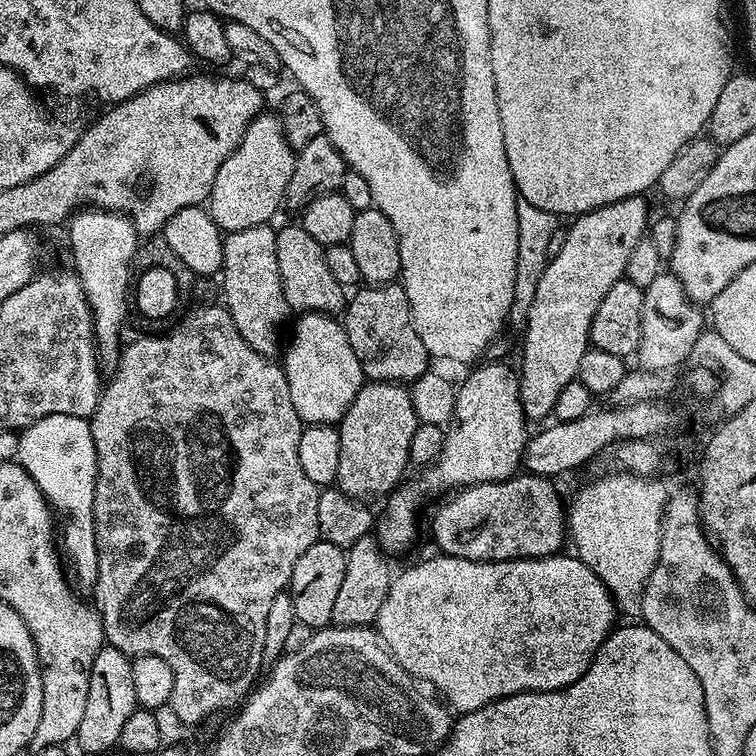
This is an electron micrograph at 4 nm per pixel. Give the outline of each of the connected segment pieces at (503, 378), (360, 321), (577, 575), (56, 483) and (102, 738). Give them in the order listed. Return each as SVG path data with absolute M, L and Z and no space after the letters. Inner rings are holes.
M487 362L481 368L476 368L461 383L456 390L456 405L452 421L447 425L444 433L444 445L438 457L433 464L427 465L423 469L424 480L417 484L408 484L404 482L399 485L387 497L388 505L384 508L384 517L377 519L374 524L374 536L379 540L380 547L385 553L404 552L416 540L416 511L420 508L420 503L427 496L436 496L439 492L443 494L451 493L453 490L459 490L468 487L469 484L489 484L499 480L510 480L517 475L524 458L524 446L526 443L526 417L524 407L520 401L520 377L517 369L512 368L508 362Z
M403 283L373 284L353 291L342 323L350 338L350 346L354 346L354 354L358 354L358 362L369 381L411 382L429 371L430 357L426 346L422 346L422 338L418 338L414 330Z
M557 554L533 560L467 560L461 556L435 555L429 560L422 561L421 564L414 565L413 568L406 569L401 576L397 575L393 579L390 590L386 594L386 602L382 602L382 610L378 610L374 627L379 632L380 639L384 641L384 647L392 653L398 666L402 666L402 670L406 670L413 678L425 685L433 684L445 696L443 699L453 709L460 708L461 713L473 712L510 694L549 692L570 686L579 676L586 674L586 670L592 665L592 660L596 656L596 651L604 645L604 639L609 632L613 631L617 623L615 620L618 605L612 599L610 590L602 582L602 578L598 578L598 574L594 574L594 570L590 570L590 566L583 564L580 557L575 554L569 556Z
M50 414L19 433L15 459L34 478L38 490L42 490L53 513L62 521L62 552L70 568L72 563L82 583L95 585L98 574L98 546L94 538L96 451L91 423L74 414Z
M105 646L98 650L90 666L90 694L86 694L86 711L82 713L82 726L74 737L84 752L108 752L119 745L122 726L130 714L137 710L134 698L134 674L132 660L122 650Z

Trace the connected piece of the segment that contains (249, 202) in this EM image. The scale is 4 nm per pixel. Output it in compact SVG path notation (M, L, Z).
M261 114L252 119L242 134L242 142L218 166L218 178L206 201L208 213L220 231L227 234L238 230L250 230L250 226L267 224L272 215L285 203L284 195L290 184L290 174L294 174L296 152L288 144L282 130L279 115Z

